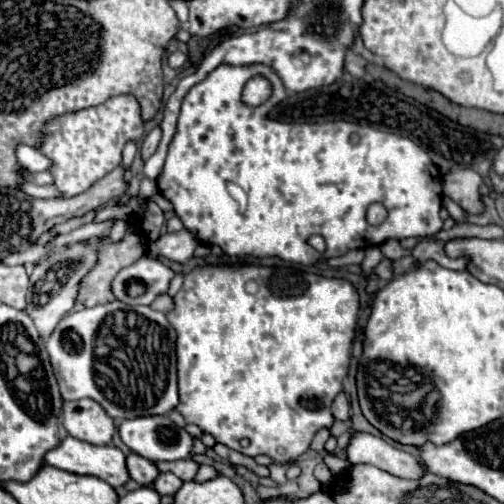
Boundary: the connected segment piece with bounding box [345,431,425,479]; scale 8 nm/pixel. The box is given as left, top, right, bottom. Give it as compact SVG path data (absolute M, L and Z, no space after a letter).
M357 431L349 439L345 451L347 461L353 465L369 463L403 479L419 479L425 473L425 467L421 467L421 461L415 455L385 443L381 437L371 433Z

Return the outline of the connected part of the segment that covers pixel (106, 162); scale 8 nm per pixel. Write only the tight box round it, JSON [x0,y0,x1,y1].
[39,95,145,199]

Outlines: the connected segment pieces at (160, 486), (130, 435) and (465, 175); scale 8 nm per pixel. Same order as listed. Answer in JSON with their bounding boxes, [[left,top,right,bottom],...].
[[153,473,183,495],[119,415,191,461],[443,169,483,213]]

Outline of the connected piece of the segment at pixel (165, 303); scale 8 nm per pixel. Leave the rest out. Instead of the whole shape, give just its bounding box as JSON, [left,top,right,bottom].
[151,293,173,313]

